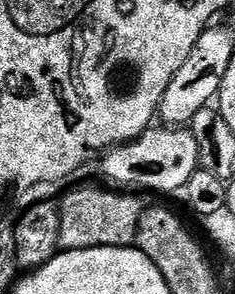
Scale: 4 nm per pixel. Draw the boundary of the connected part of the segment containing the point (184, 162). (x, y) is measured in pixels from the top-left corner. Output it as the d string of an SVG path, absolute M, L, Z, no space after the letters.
M157 129L144 130L134 142L122 142L121 145L114 146L112 150L104 151L100 155L101 170L113 181L110 183L121 188L136 188L141 192L154 190L157 194L184 191L187 180L191 180L191 176L199 169L199 152L192 129Z

